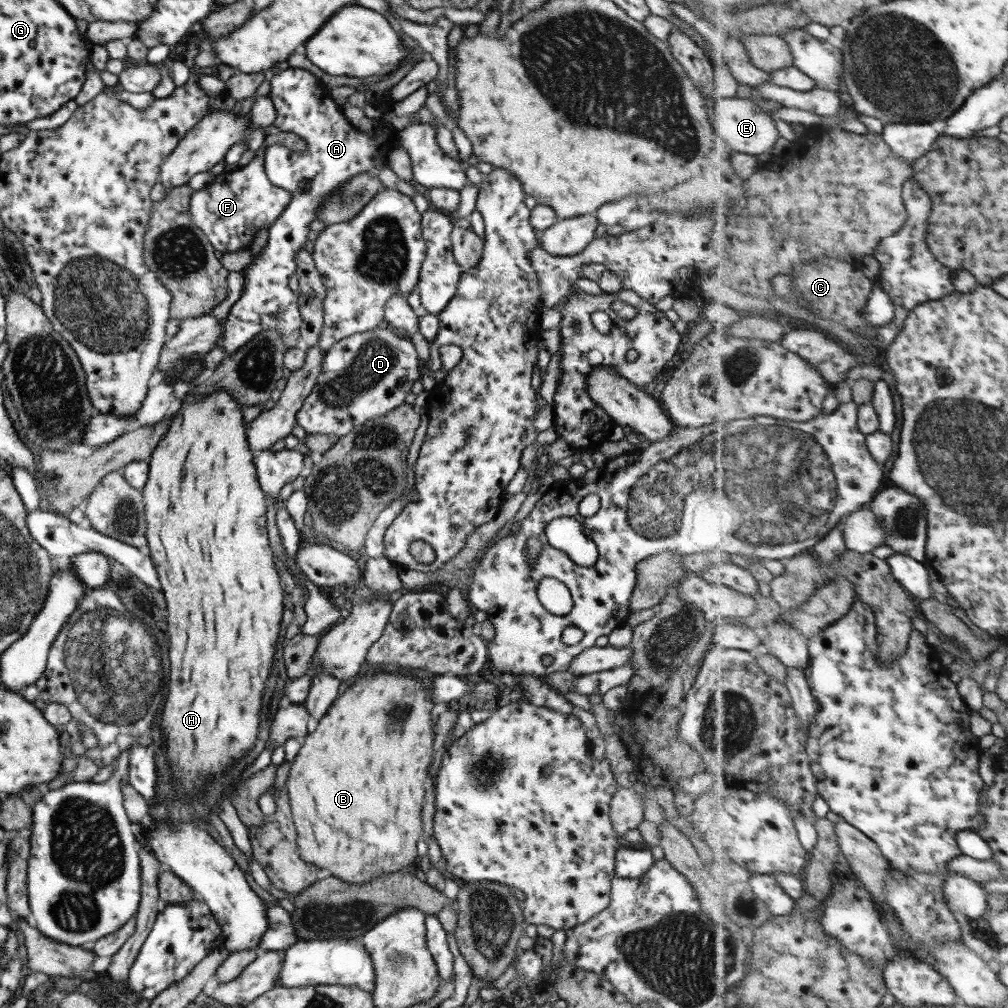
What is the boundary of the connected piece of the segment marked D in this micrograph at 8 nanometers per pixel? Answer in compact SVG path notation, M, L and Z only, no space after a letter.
M377 326L372 330L340 339L323 352L319 376L316 376L317 380L311 388L311 393L304 399L303 405L294 416L297 426L301 426L307 435L333 434L341 437L354 426L402 406L405 398L410 394L413 382L420 374L417 360L418 356L413 344L406 338L395 336L387 328Z

